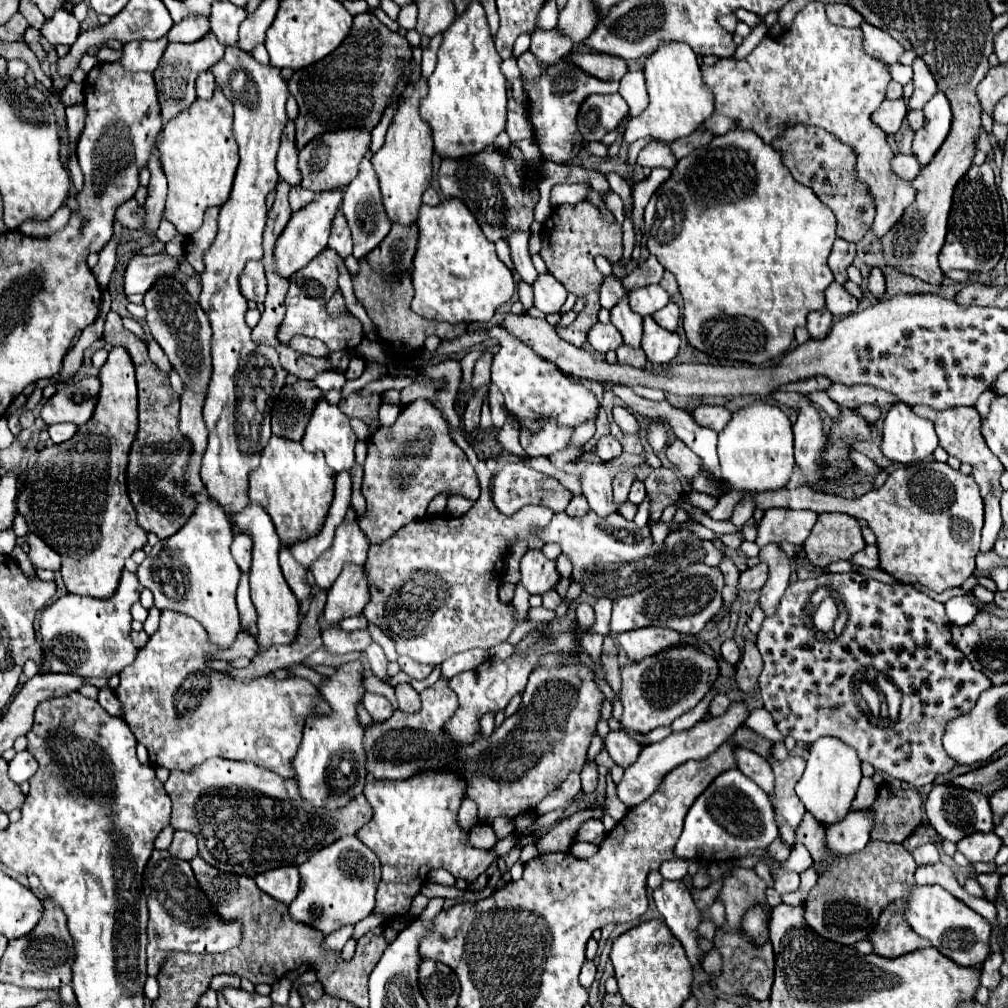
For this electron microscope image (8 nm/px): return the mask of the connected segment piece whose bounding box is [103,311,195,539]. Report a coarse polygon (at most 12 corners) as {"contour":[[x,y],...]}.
{"contour":[[107,313],[103,339],[123,345],[139,387],[127,493],[139,527],[167,539],[195,499],[179,479],[191,445],[179,395],[147,345]]}

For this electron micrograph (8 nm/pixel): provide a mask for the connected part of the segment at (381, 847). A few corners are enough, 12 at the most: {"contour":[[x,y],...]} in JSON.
{"contour":[[369,781],[357,831],[381,861],[373,913],[409,913],[431,869],[473,883],[493,855],[455,821],[465,783]]}

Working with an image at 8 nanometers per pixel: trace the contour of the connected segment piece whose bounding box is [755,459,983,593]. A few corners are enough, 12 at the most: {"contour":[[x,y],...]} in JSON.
{"contour":[[927,459],[861,499],[809,487],[757,507],[845,511],[879,567],[943,593],[975,571],[975,479]]}

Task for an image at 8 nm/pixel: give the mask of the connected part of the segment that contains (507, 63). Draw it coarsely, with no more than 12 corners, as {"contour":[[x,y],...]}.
{"contour":[[515,57],[501,63],[501,71],[513,85],[513,97],[519,103],[519,67]]}

